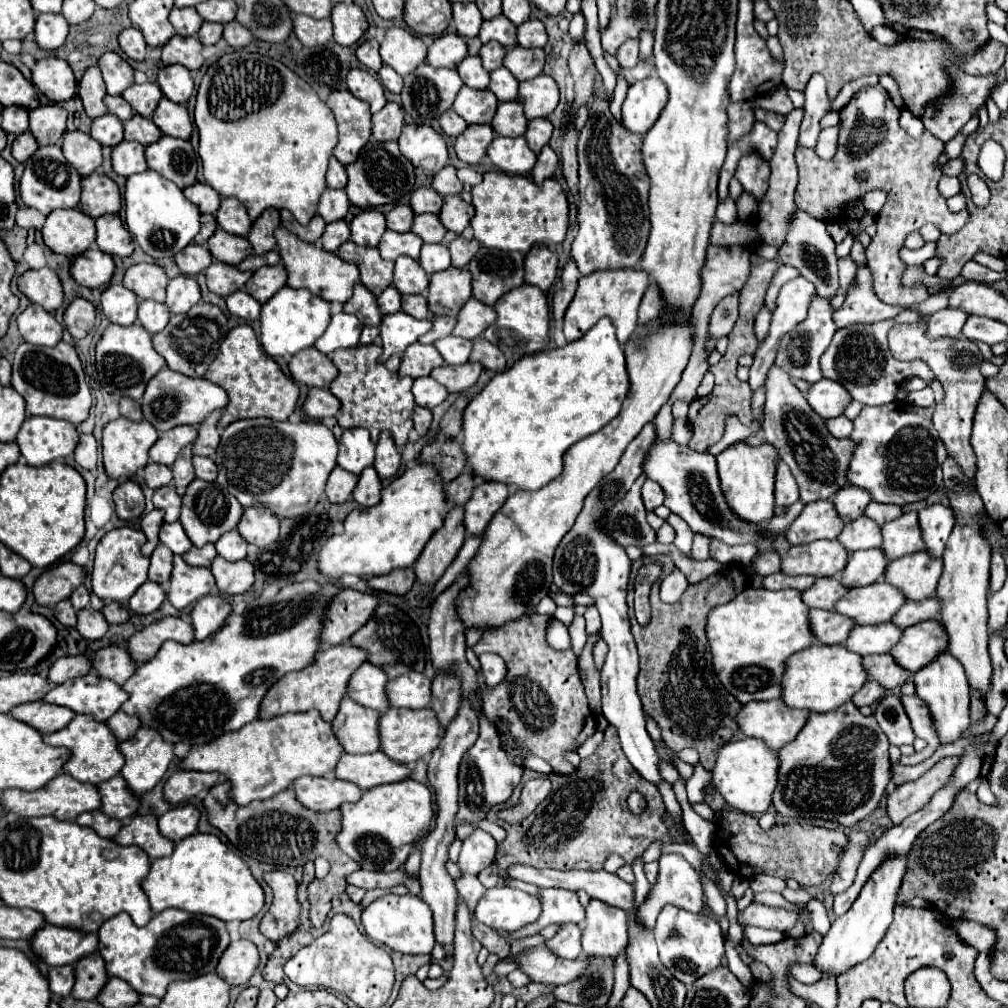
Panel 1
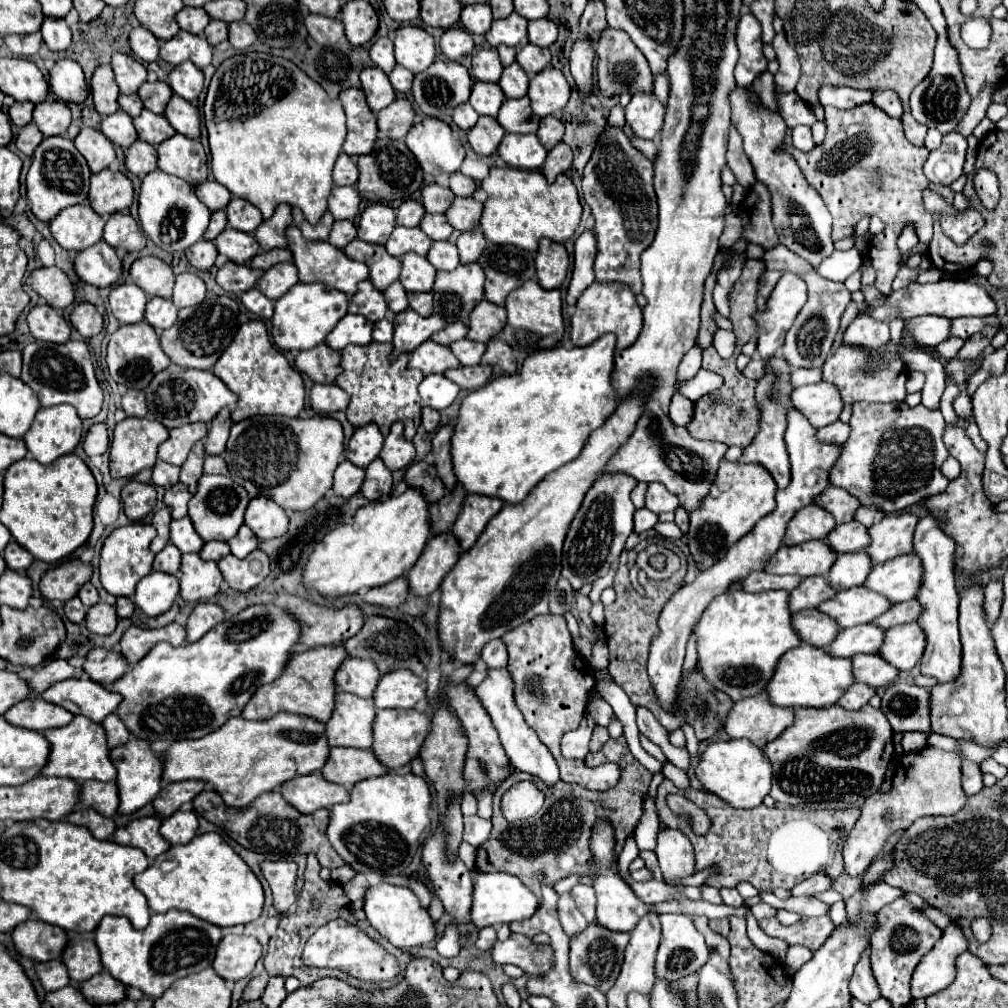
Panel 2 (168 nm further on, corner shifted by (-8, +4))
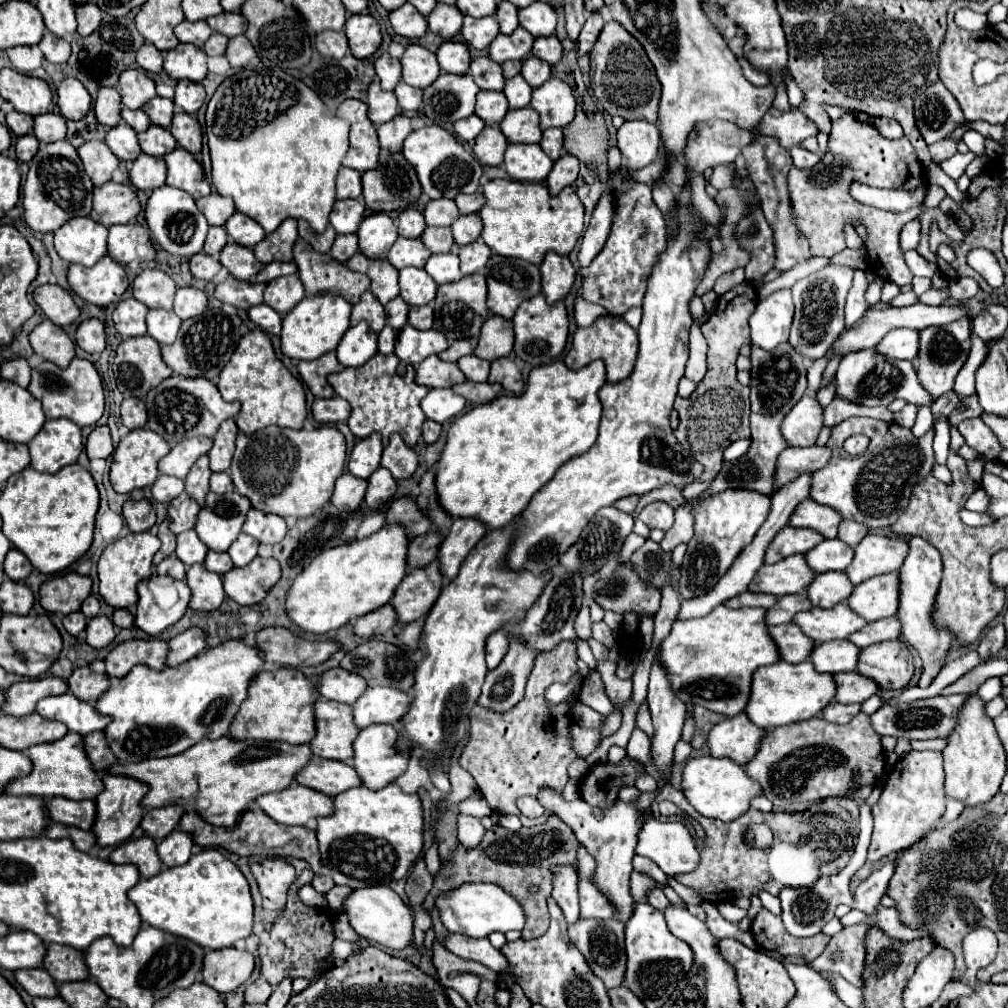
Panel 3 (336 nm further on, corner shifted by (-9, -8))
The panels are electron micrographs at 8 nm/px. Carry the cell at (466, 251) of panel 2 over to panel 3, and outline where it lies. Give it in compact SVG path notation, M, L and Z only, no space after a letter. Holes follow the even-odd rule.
M474 241L466 247L460 247L460 269L462 269L462 275L470 275L470 273L476 273L476 271L482 271L488 257L490 257L490 247L484 243L484 241Z

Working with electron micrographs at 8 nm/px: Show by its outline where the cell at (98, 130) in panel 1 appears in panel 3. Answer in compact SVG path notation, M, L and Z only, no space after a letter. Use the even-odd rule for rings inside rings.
M120 123L108 131L106 145L122 161L134 161L142 153L138 139L136 139L136 131L126 123Z

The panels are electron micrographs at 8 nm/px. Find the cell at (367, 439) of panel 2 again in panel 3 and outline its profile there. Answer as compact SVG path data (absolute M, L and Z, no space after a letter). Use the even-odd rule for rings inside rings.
M372 433L366 439L360 439L348 461L348 469L354 477L368 479L378 467L380 467L380 455L382 455L382 439L380 433Z

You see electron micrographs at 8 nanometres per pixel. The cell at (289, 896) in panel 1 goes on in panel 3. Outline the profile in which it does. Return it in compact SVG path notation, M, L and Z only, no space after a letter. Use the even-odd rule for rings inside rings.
M266 859L264 863L252 863L252 875L260 885L264 909L284 911L286 893L296 879L294 867L284 859Z

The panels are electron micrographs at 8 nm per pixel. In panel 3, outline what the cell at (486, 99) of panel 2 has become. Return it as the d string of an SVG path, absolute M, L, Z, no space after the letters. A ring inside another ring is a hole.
M480 91L476 101L476 115L486 123L500 123L508 111L508 101L500 91Z

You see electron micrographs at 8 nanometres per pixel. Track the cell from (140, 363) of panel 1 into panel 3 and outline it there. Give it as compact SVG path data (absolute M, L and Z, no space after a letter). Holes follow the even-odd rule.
M150 335L124 339L116 349L112 369L120 393L138 399L172 375L160 357L160 345Z

